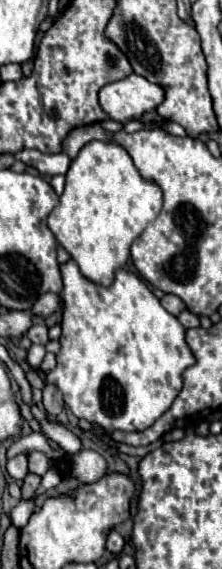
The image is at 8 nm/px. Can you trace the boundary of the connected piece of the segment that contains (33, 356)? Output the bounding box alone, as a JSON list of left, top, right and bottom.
[27,344,46,370]

